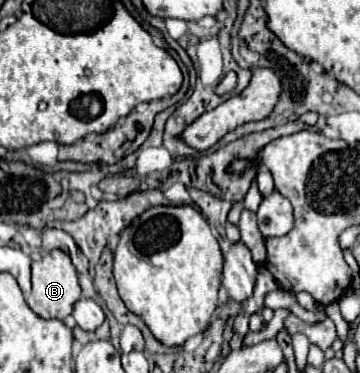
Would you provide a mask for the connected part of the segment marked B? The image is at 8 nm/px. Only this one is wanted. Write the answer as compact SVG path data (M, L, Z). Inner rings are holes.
M53 250L53 252L41 256L39 260L35 260L31 266L31 280L33 280L33 288L27 298L27 304L41 318L63 320L65 316L71 314L73 304L81 298L81 288L79 288L79 280L77 280L73 262L61 250Z

